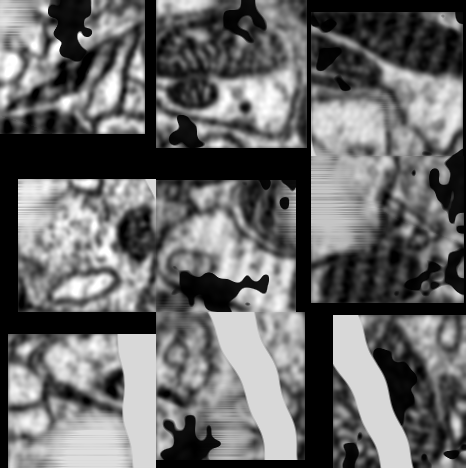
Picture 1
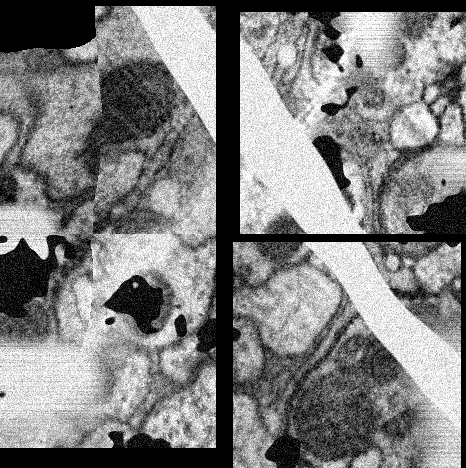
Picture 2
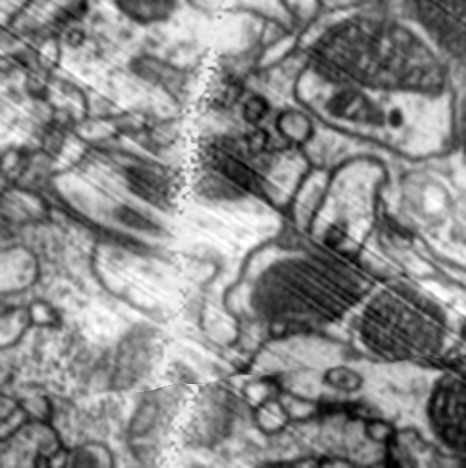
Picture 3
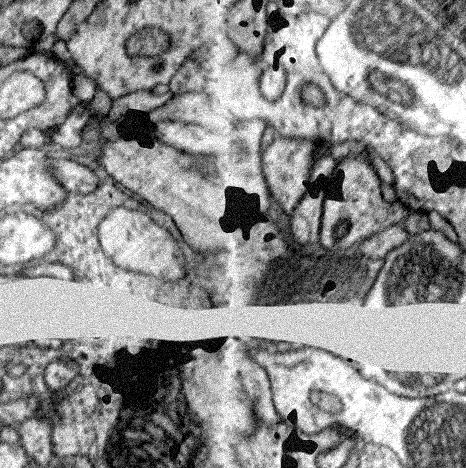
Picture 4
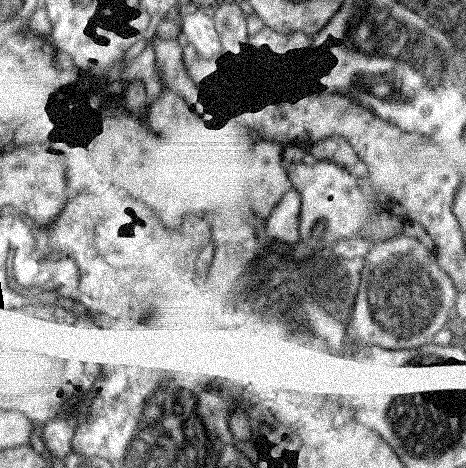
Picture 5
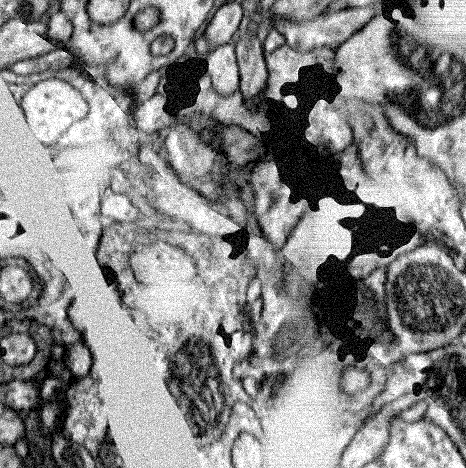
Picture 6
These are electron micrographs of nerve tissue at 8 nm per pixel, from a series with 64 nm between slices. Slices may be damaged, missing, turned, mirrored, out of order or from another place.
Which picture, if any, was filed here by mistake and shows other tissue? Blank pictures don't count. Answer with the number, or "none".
2

